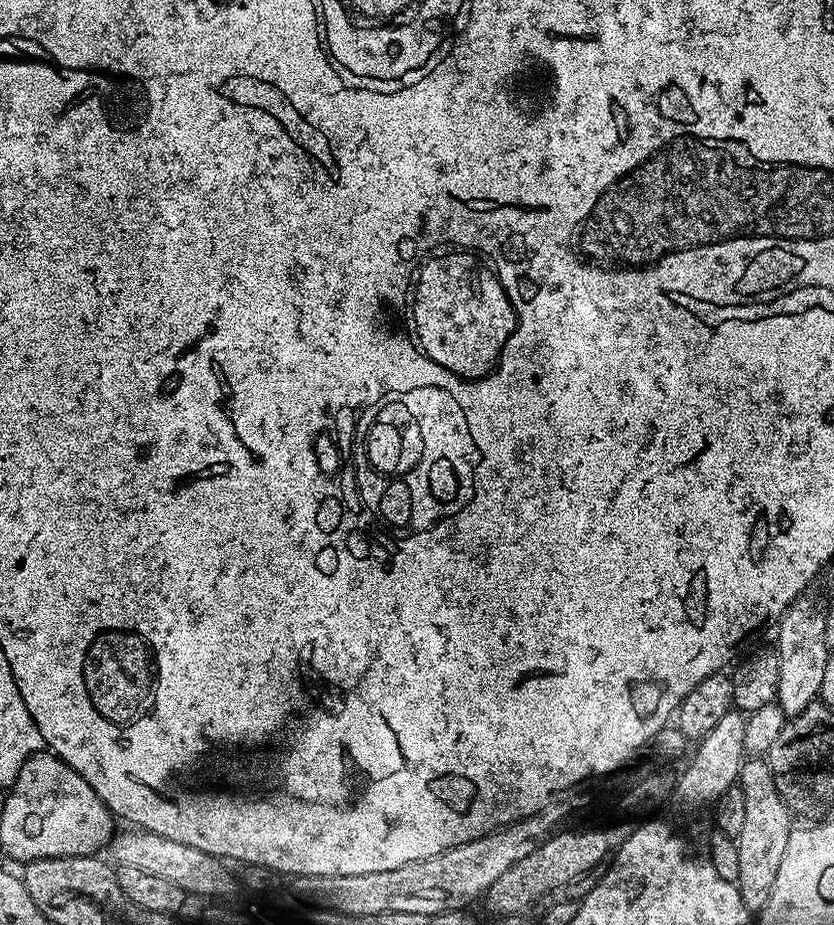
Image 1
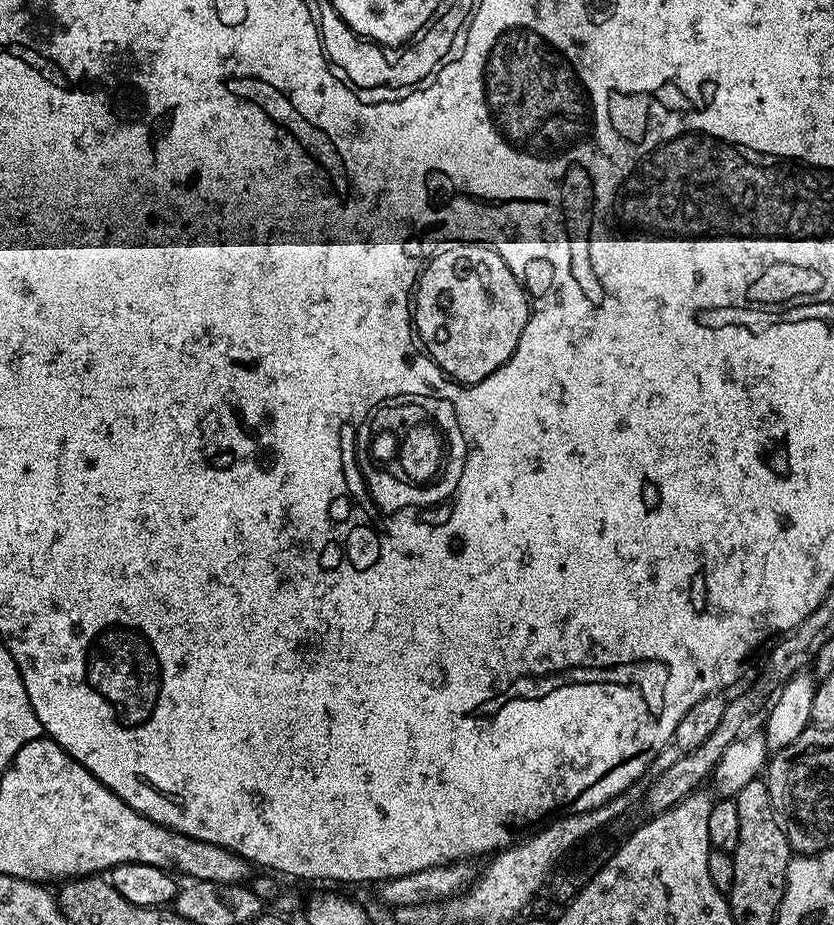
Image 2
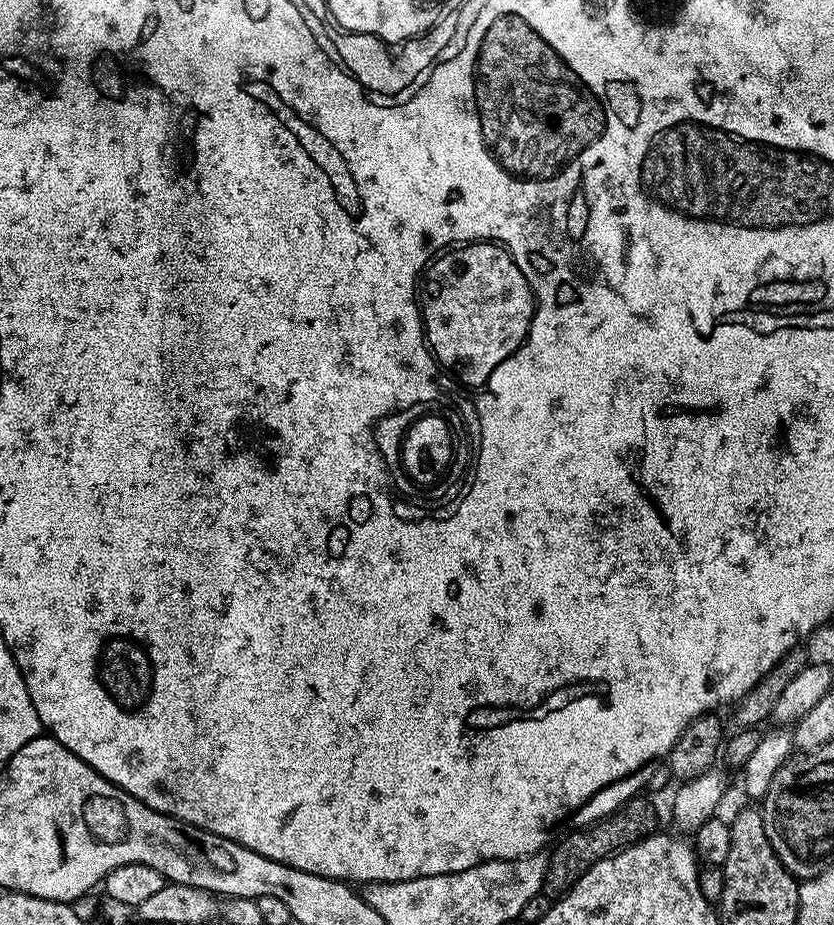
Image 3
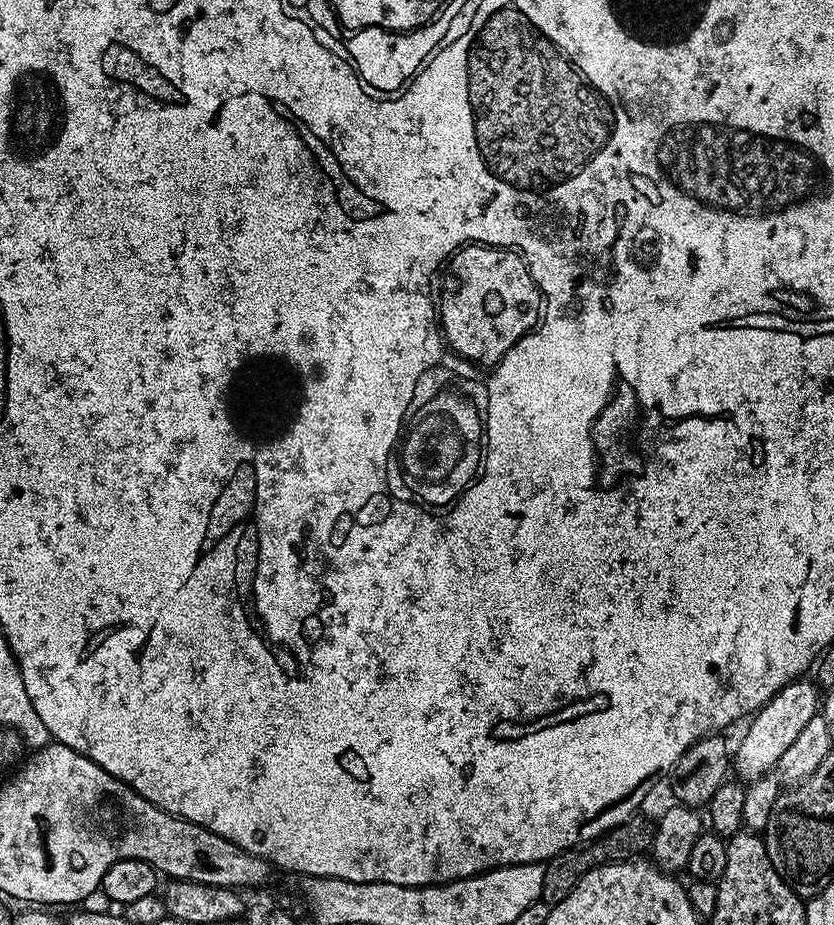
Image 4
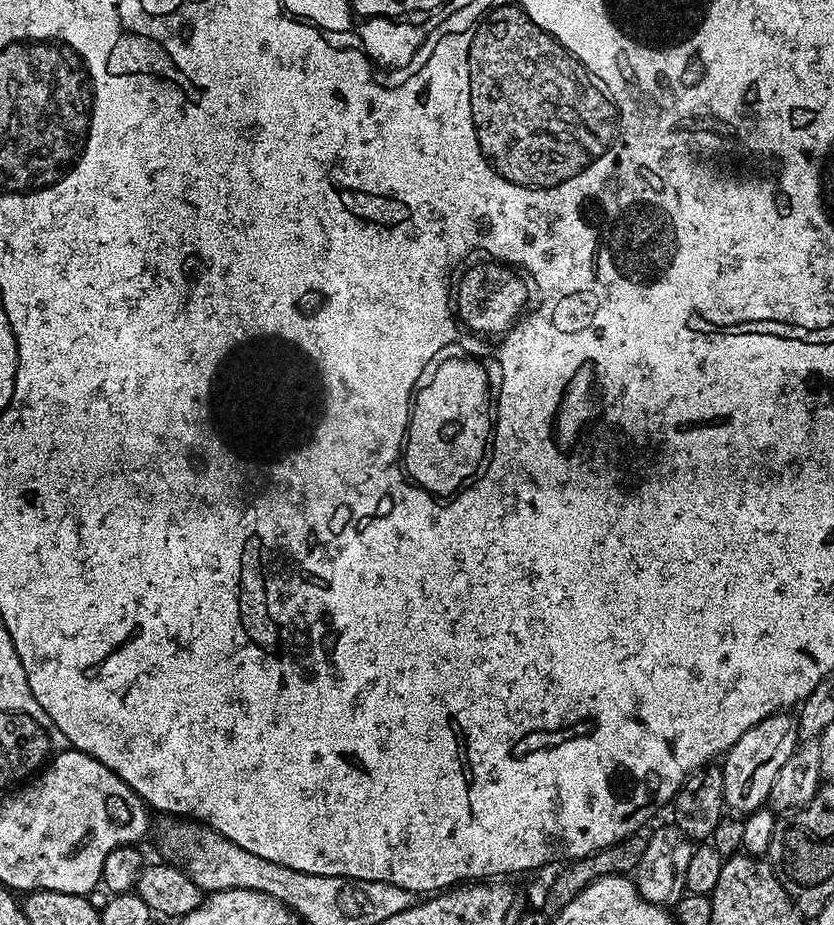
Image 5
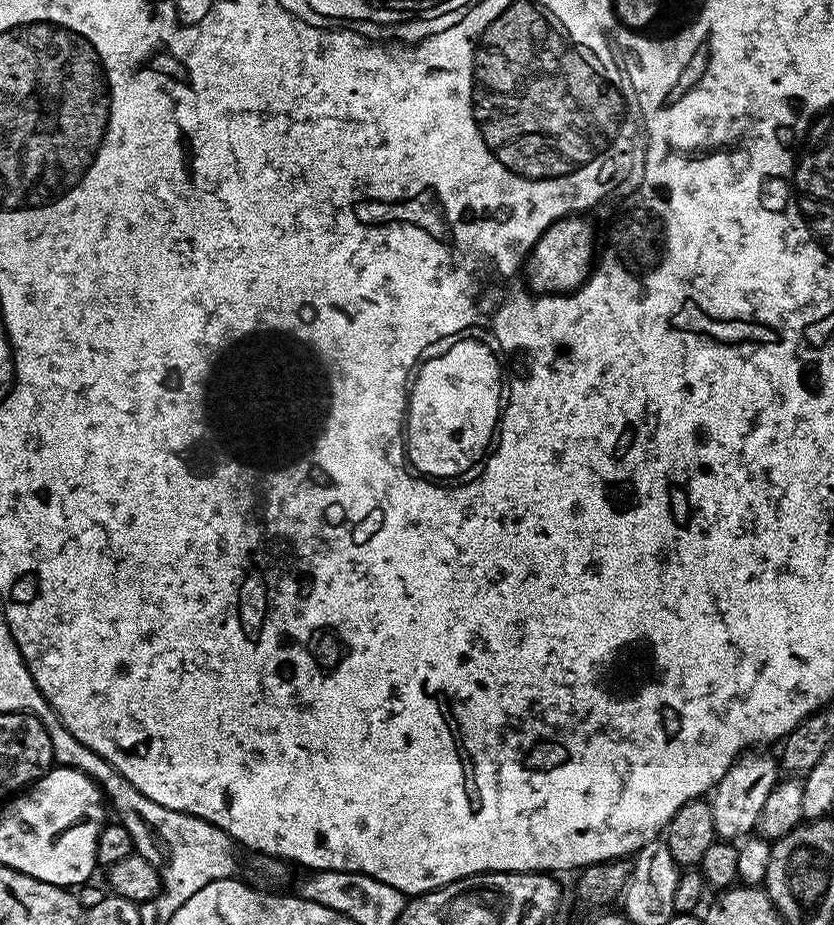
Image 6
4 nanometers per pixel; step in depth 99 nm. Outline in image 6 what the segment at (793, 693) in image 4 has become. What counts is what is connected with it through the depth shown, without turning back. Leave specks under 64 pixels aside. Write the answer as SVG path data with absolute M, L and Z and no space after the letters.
M752 750L741 756L730 766L730 770L726 770L710 793L714 830L721 841L743 841L755 829L762 805L766 803L766 798L770 798L770 790L778 783L777 757L767 756L764 752L767 751Z

